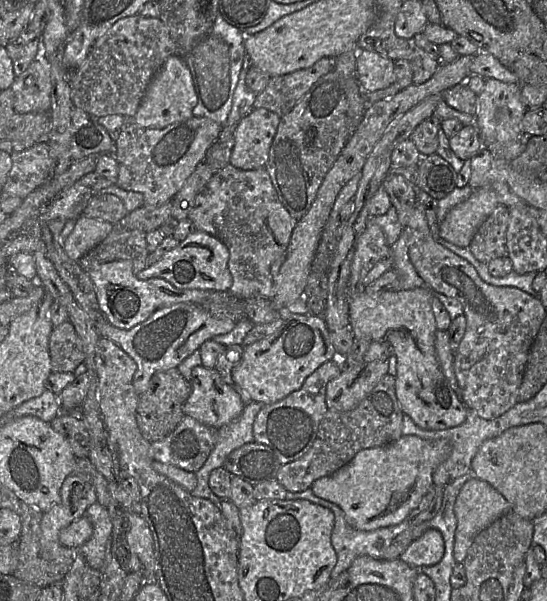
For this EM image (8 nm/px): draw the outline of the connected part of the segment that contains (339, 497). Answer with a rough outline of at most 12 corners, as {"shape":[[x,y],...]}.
{"shape":[[404,435],[311,486],[363,531],[407,519],[452,450]]}

